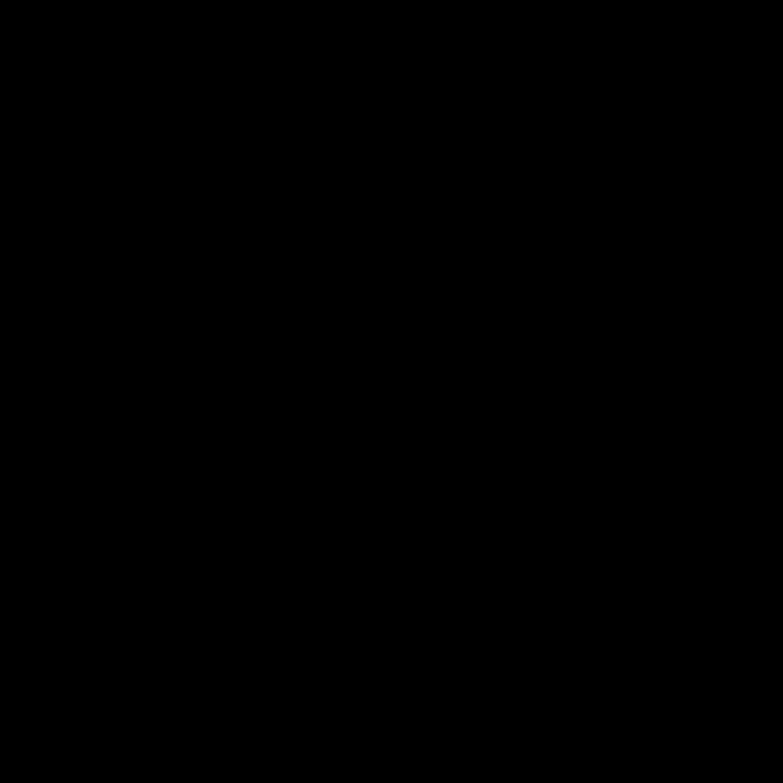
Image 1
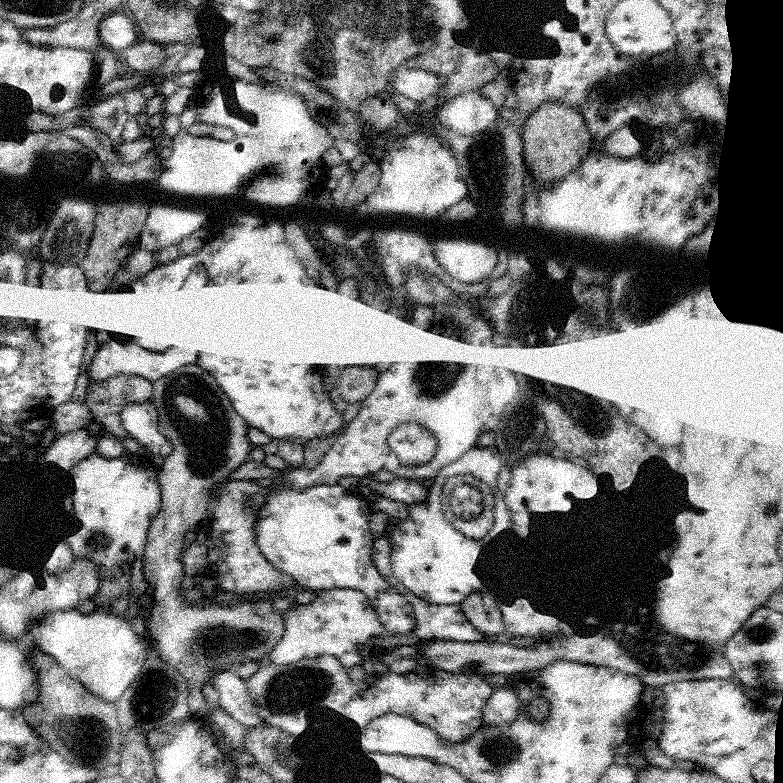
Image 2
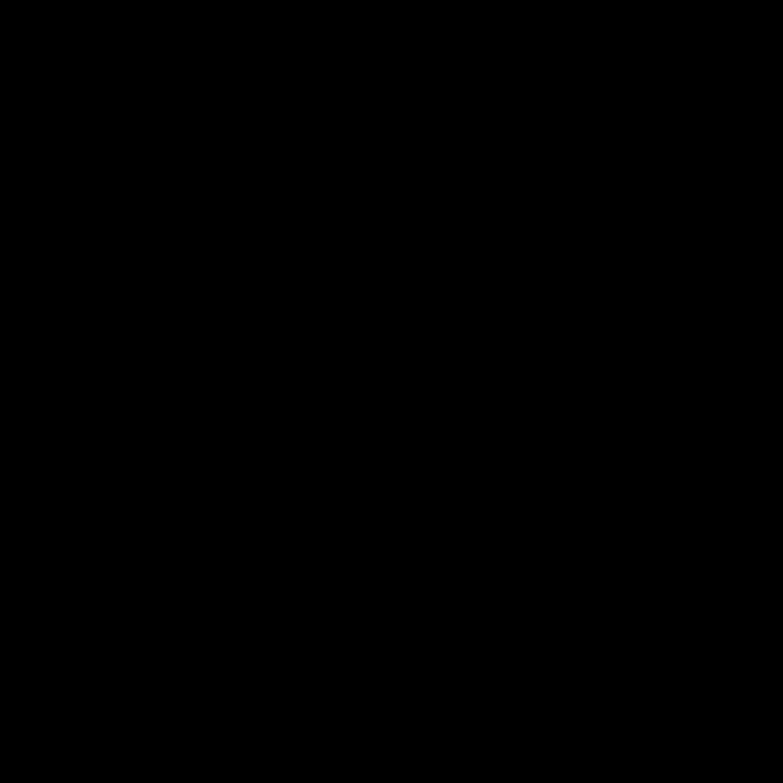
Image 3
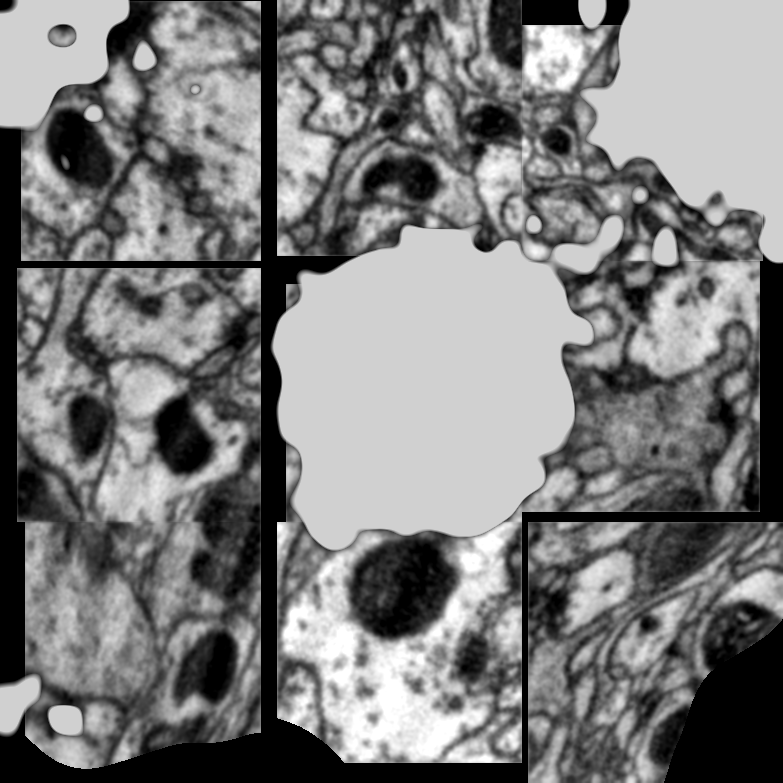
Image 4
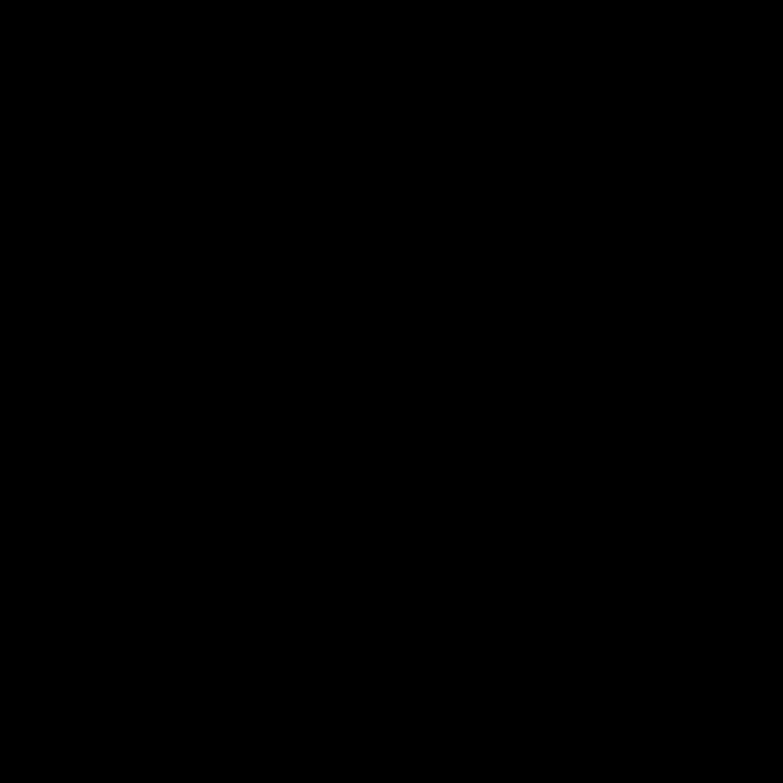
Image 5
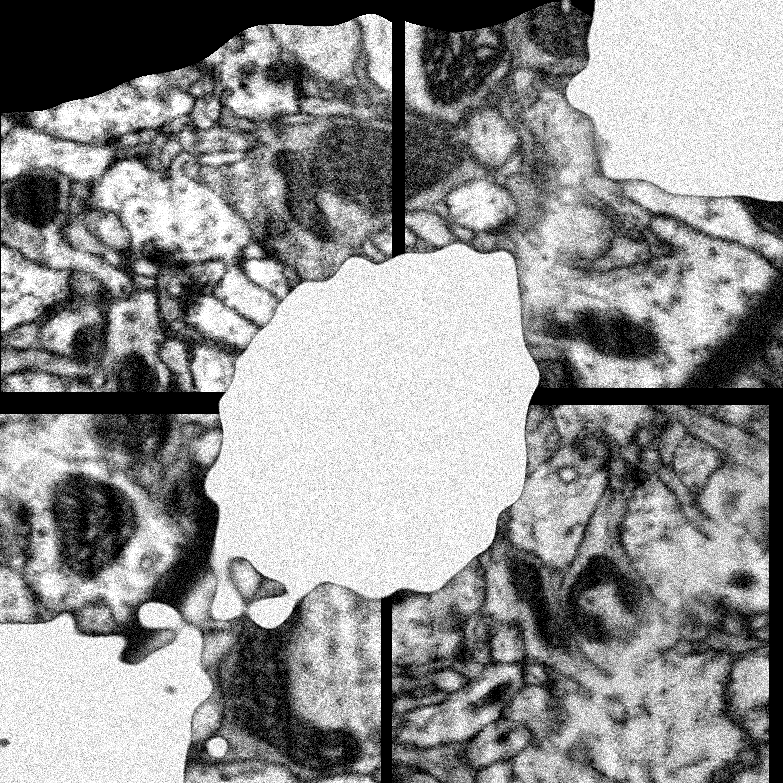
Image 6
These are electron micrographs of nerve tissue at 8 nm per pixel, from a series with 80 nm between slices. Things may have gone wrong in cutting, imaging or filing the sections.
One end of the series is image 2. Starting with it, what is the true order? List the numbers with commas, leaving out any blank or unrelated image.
2, 6, 4

